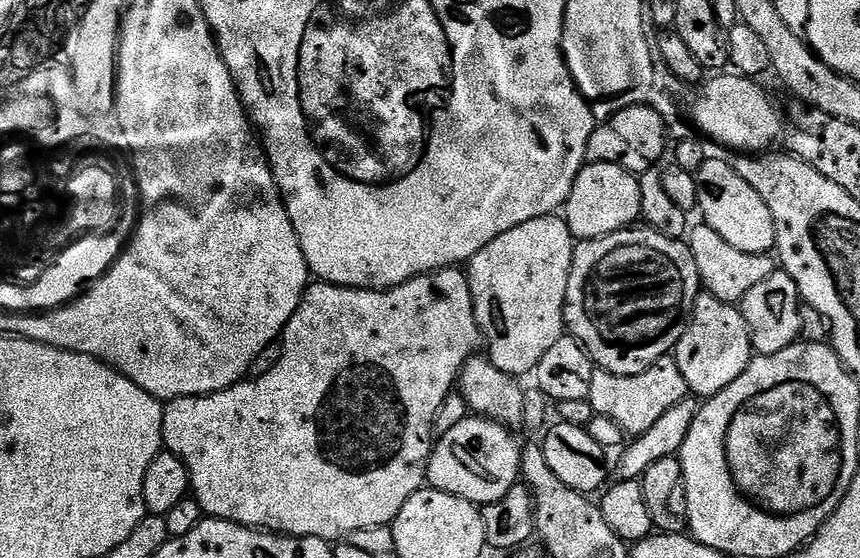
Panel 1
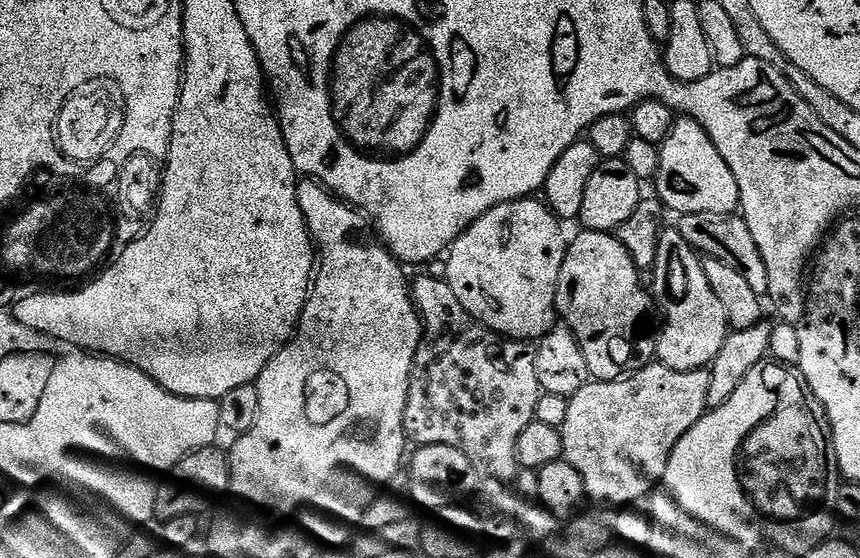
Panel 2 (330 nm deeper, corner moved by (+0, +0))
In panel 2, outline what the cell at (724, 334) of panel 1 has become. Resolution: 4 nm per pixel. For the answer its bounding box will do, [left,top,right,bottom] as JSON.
[650,226,730,370]

